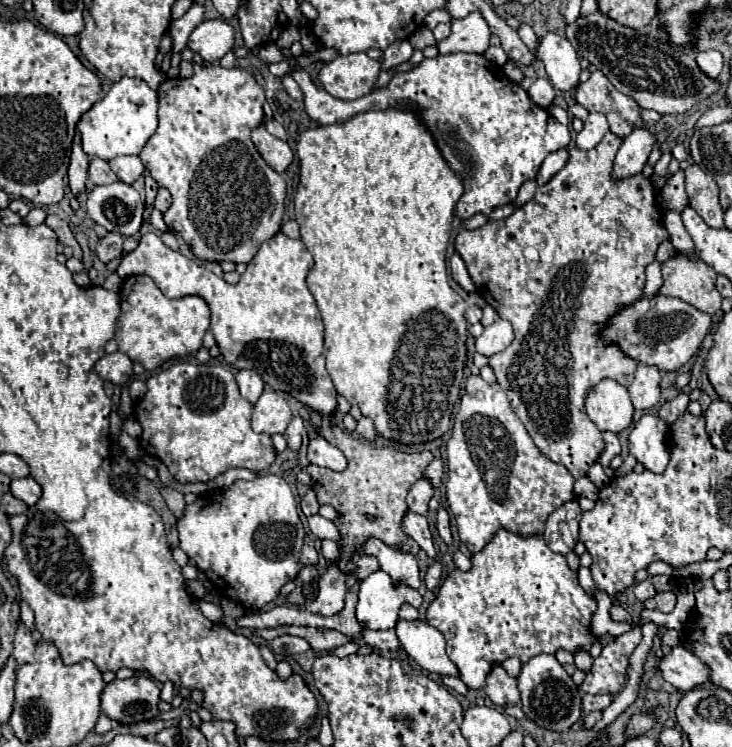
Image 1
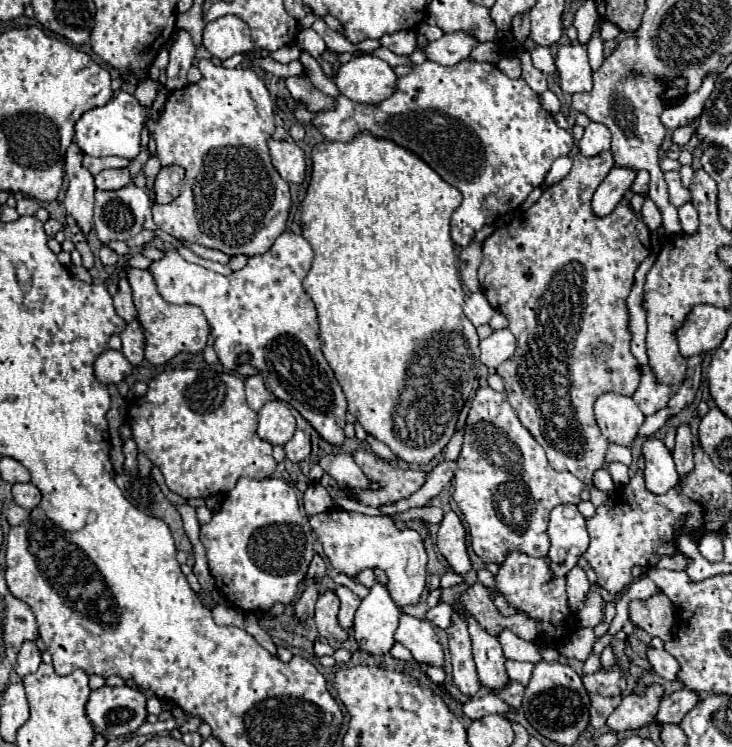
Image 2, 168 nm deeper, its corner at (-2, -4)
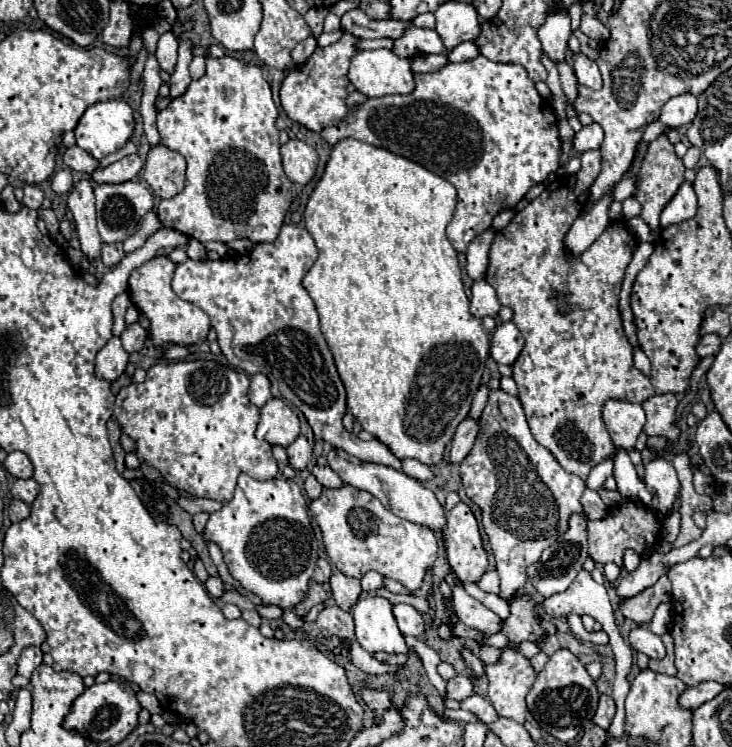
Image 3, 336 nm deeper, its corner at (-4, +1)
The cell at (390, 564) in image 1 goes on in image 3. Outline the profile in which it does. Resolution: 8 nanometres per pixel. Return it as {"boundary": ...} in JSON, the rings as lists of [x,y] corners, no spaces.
{"boundary":[[[344,486],[338,490],[324,488],[318,500],[312,500],[310,514],[316,518],[326,554],[330,562],[352,578],[362,578],[368,570],[376,570],[406,586],[408,592],[416,592],[422,586],[426,570],[434,564],[438,542],[428,526],[414,524],[398,518],[378,502],[372,494]]]}

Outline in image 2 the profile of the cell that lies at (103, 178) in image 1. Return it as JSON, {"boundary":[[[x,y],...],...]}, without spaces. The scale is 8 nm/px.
{"boundary":[[[124,167],[124,169],[104,169],[94,177],[94,181],[98,189],[120,189],[126,187],[132,179],[130,179],[130,169]]]}

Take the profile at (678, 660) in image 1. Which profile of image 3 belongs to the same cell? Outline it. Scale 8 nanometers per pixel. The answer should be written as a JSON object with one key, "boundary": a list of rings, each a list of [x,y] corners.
{"boundary":[[[638,626],[636,630],[630,632],[630,644],[636,652],[646,654],[648,658],[658,658],[662,660],[666,656],[666,648],[662,640],[648,630],[648,626]]]}

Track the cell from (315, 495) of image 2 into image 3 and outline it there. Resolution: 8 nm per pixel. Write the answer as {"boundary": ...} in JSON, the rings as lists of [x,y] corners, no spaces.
{"boundary":[[[310,474],[310,476],[306,478],[306,482],[304,482],[304,490],[306,490],[306,496],[308,496],[310,500],[314,500],[314,498],[318,498],[318,496],[322,494],[322,484]]]}

